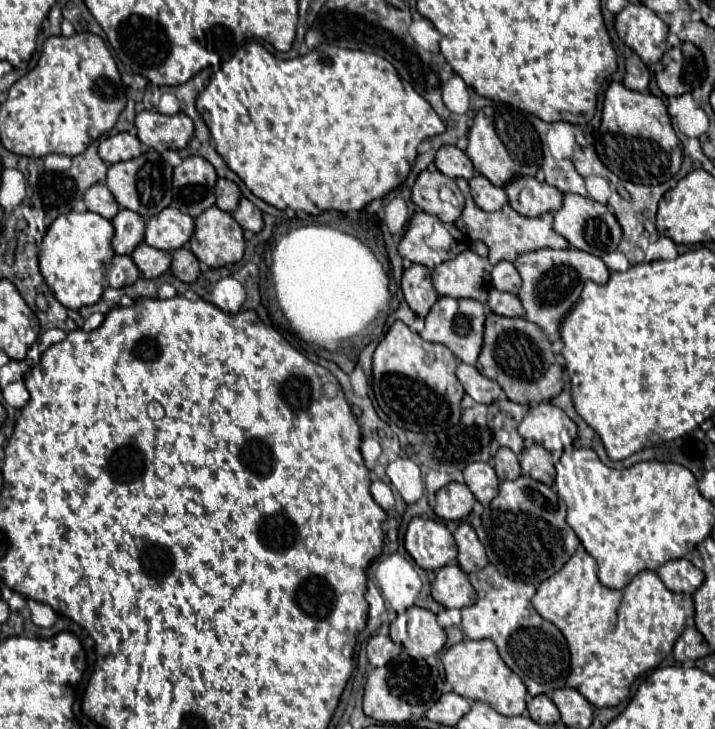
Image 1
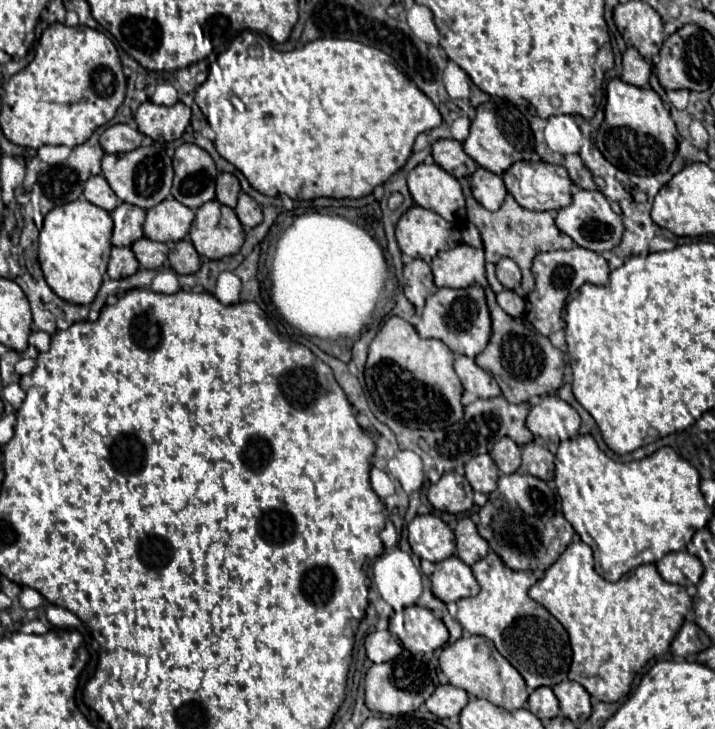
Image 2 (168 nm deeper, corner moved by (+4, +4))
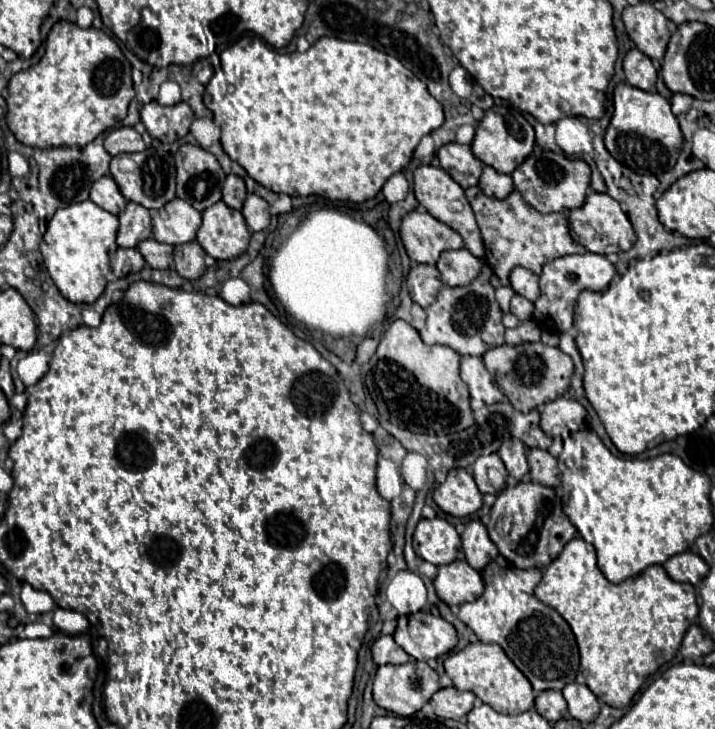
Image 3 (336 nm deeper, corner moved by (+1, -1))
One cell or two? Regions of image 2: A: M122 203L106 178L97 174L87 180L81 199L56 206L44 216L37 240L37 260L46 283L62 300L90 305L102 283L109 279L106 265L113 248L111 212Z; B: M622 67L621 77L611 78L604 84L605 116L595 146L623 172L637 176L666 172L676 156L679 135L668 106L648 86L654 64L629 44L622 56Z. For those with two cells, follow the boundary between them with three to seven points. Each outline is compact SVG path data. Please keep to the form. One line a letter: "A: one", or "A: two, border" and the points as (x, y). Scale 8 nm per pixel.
A: two, border (82, 198), (99, 205), (110, 213)
B: two, border (621, 77), (623, 81), (633, 85), (647, 86)

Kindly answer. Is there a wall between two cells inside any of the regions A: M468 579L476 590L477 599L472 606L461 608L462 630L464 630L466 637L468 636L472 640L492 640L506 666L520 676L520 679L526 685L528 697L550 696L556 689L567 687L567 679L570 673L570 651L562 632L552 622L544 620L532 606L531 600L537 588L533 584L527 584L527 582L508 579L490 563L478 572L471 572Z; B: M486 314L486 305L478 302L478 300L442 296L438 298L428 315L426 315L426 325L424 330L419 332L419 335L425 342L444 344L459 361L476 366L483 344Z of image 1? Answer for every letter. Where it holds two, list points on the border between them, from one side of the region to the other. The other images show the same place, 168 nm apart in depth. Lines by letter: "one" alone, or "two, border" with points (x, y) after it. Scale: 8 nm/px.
A: one
B: one

